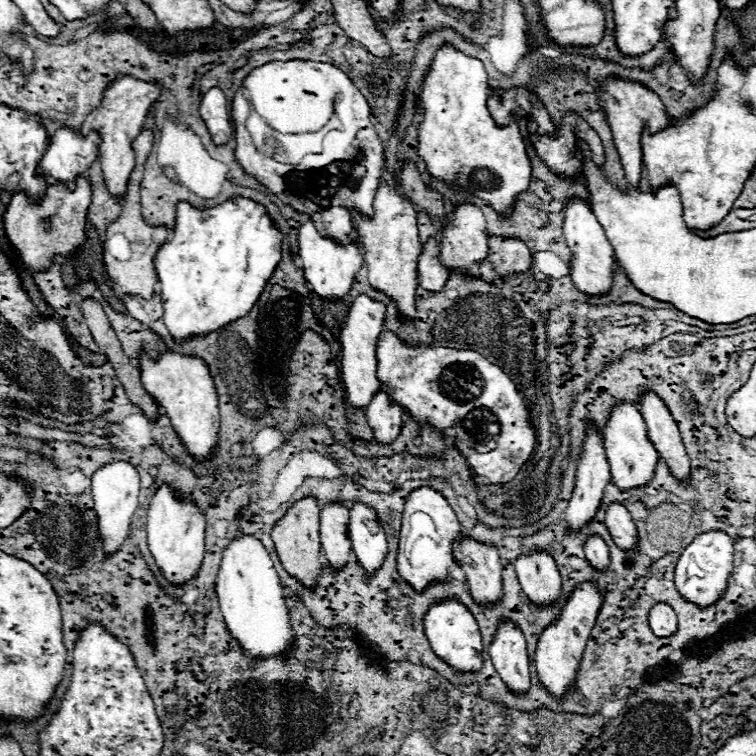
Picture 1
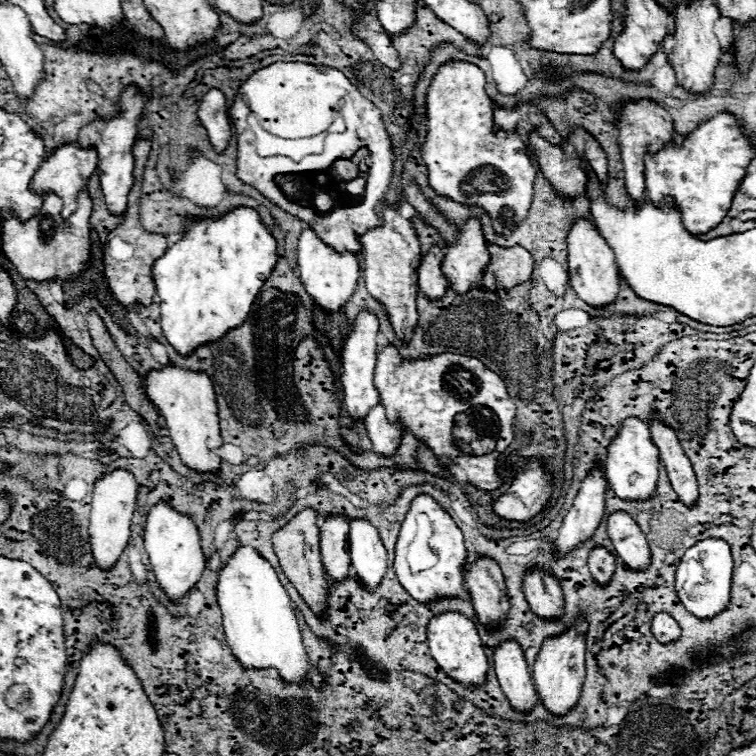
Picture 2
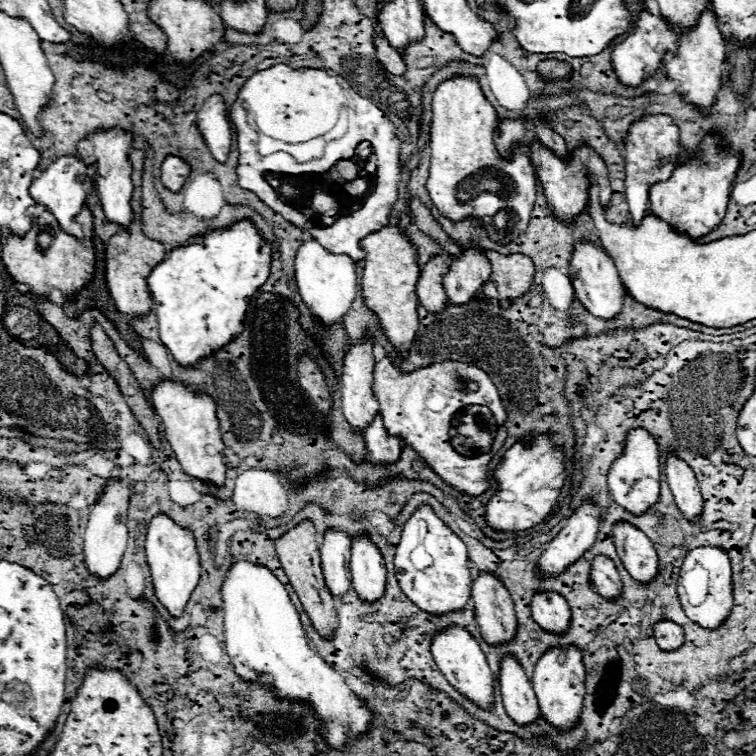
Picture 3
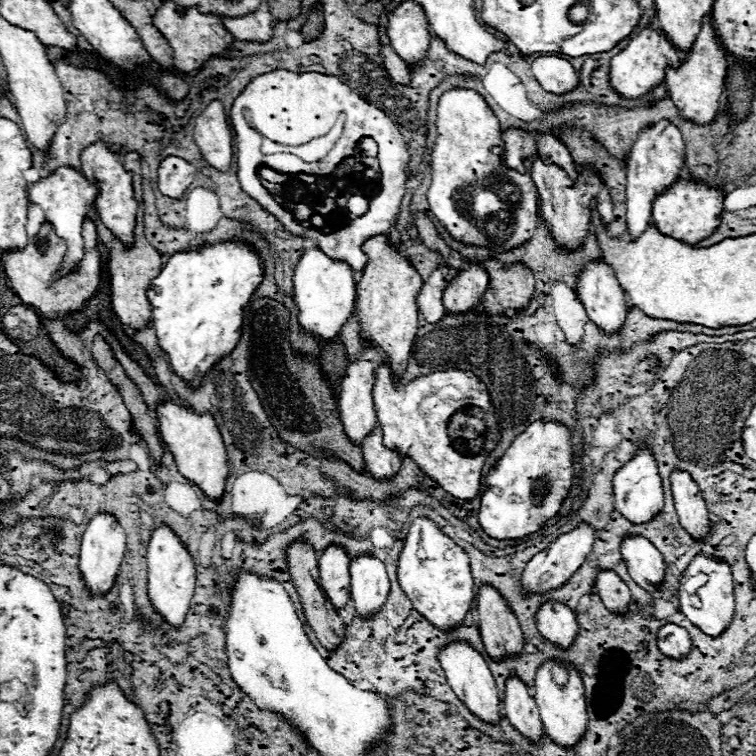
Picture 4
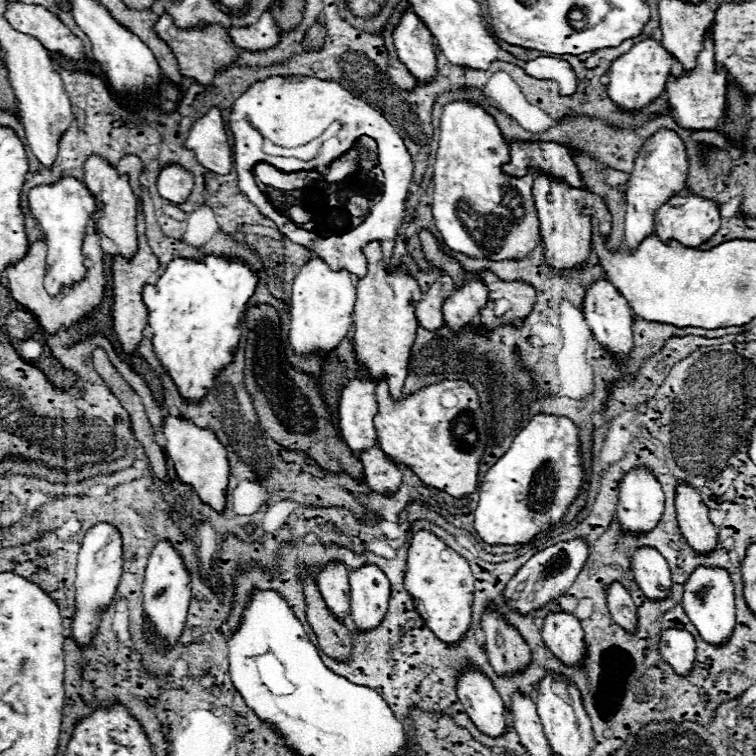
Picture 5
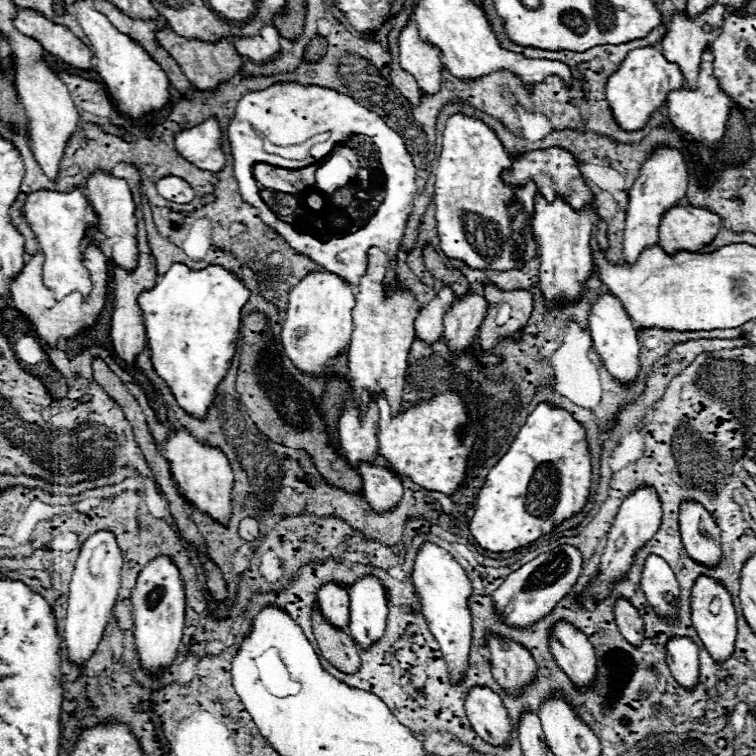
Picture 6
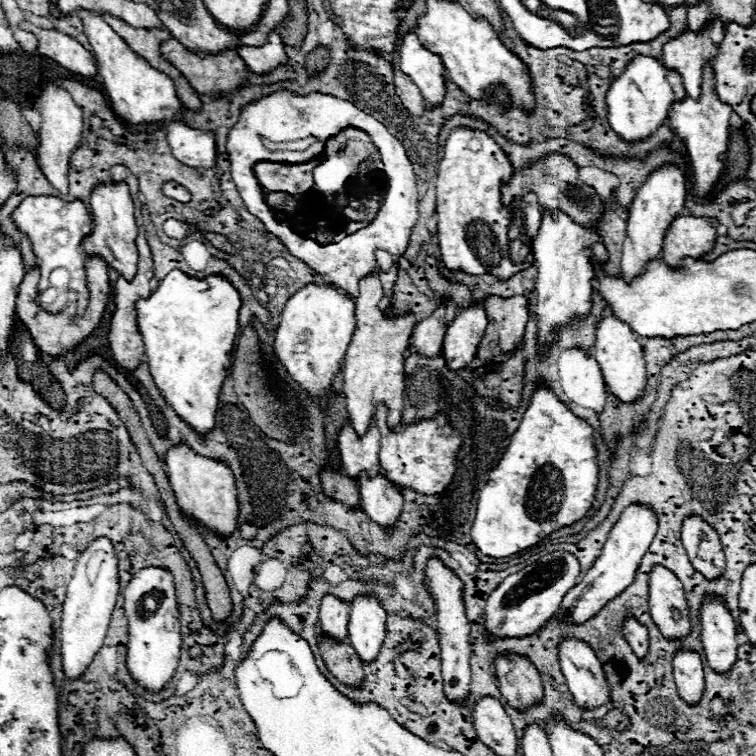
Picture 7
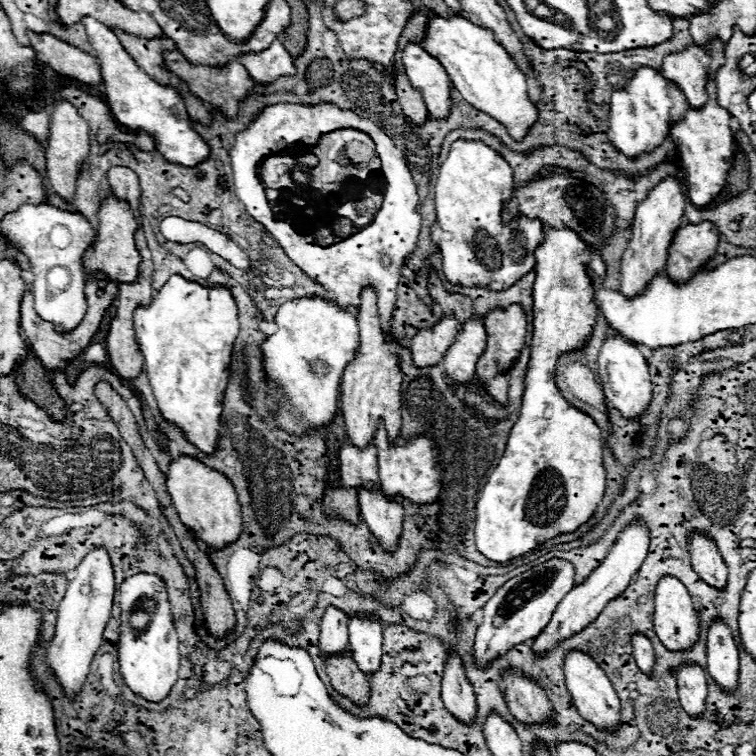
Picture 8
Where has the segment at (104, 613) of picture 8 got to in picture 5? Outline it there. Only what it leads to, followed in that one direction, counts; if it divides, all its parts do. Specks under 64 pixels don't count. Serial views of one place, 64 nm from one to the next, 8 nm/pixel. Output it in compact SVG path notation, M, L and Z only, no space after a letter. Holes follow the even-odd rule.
M96 524L94 528L90 528L82 540L82 548L78 554L78 562L76 562L76 580L74 580L74 588L76 588L76 612L72 616L72 640L80 646L80 648L90 648L92 640L98 632L100 620L104 610L112 604L118 584L120 584L120 576L122 576L122 538L120 532L110 526L110 524Z

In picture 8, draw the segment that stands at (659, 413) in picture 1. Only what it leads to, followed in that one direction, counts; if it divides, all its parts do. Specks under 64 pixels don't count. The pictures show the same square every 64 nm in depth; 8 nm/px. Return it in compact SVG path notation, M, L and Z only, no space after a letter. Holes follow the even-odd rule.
M692 536L690 544L692 554L692 568L710 584L712 588L726 588L728 570L714 546L714 542L706 536Z

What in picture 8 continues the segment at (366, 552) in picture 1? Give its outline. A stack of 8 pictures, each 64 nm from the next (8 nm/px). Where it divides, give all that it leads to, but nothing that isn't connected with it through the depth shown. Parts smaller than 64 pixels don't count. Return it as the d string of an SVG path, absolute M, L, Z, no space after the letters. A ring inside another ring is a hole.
M352 618L348 622L350 654L364 674L374 674L382 662L382 624L378 620Z

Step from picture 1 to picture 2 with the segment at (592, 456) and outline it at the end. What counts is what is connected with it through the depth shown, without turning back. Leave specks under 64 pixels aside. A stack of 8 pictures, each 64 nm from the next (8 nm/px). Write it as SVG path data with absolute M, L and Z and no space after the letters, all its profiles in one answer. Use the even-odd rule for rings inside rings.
M590 472L582 482L582 488L564 516L562 528L554 540L556 556L568 556L576 546L586 542L600 526L604 516L604 492L608 488L604 472Z

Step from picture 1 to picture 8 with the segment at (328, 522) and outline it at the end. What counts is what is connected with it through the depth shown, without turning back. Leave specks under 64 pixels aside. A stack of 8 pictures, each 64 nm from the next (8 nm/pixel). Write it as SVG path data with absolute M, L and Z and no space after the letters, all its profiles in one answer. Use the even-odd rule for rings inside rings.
M332 606L322 616L320 652L324 658L348 652L348 616Z

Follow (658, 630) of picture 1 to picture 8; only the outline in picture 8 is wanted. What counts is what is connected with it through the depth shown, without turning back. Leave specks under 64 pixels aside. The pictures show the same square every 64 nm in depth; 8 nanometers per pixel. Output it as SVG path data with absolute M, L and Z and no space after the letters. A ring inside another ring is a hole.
M684 666L676 674L678 682L678 698L682 708L690 716L702 716L706 712L706 674L700 666Z

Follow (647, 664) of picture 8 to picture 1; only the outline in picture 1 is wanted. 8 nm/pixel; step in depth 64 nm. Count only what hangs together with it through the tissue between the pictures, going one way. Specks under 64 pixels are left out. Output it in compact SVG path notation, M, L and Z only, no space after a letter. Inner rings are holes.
M590 536L584 546L584 552L586 552L586 560L596 572L604 572L610 566L610 552L600 536Z

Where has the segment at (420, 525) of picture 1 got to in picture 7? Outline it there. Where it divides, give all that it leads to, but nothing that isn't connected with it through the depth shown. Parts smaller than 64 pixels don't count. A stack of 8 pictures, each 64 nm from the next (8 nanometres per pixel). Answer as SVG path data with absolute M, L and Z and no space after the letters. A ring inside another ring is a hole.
M430 560L426 566L428 576L428 588L432 590L436 598L438 608L438 620L436 620L436 632L440 636L440 648L442 648L442 684L446 688L446 700L454 700L454 704L460 704L468 700L470 696L470 626L464 614L462 606L462 582L438 560Z

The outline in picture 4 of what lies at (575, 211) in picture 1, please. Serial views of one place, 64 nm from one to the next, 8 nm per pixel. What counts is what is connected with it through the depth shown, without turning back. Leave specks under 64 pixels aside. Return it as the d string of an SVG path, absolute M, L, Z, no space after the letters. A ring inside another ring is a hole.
M604 260L584 266L578 282L578 298L584 304L588 318L602 332L614 334L624 326L628 302L612 268L608 268Z

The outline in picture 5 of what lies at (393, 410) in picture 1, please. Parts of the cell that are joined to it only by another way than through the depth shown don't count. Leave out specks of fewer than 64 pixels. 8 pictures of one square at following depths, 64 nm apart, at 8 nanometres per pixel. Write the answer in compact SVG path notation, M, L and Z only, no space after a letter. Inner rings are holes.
M378 446L362 452L360 454L360 462L364 466L364 482L368 484L368 488L372 492L378 494L390 494L390 492L398 492L400 484L402 484L402 472L398 468L396 462L392 462Z

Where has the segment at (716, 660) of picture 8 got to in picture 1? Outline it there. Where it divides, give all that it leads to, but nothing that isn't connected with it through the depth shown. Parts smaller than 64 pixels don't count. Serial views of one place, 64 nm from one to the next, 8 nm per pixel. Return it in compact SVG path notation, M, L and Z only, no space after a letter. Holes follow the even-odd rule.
M716 530L704 532L700 536L696 536L692 540L692 544L686 546L682 556L678 558L676 572L674 572L674 582L676 582L678 594L684 600L698 604L698 608L708 608L724 596L732 568L734 568L734 560L732 560L732 540L730 540L730 536L726 536L724 532L716 532Z

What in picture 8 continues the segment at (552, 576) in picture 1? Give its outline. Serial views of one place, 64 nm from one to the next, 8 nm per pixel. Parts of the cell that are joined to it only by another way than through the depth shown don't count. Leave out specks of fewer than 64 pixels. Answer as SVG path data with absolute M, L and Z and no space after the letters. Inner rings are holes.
M570 652L564 664L564 674L566 674L566 686L568 692L574 700L574 706L578 708L578 714L592 722L598 730L608 730L614 732L618 730L618 726L622 724L622 716L620 716L620 700L618 694L614 692L610 680L604 676L604 672L596 666L596 662L584 654L584 652Z

